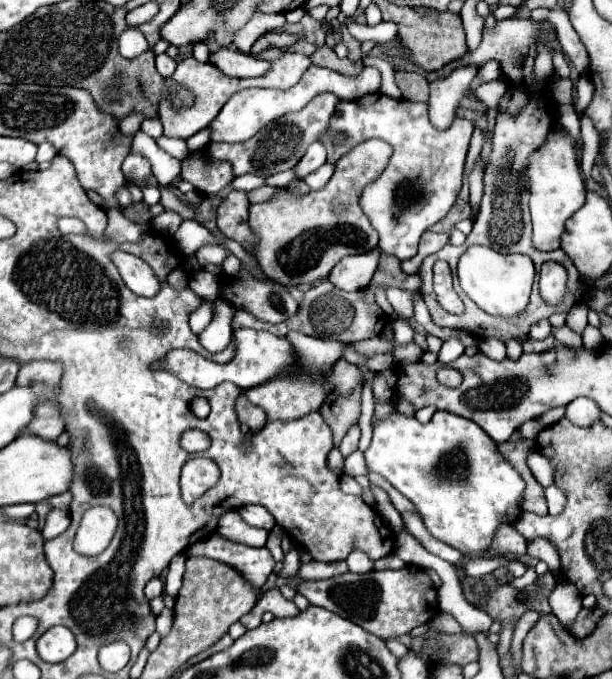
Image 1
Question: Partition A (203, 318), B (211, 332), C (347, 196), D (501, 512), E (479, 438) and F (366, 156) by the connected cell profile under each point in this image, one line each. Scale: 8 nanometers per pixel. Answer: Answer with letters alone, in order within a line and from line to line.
A
B
C F
D E

